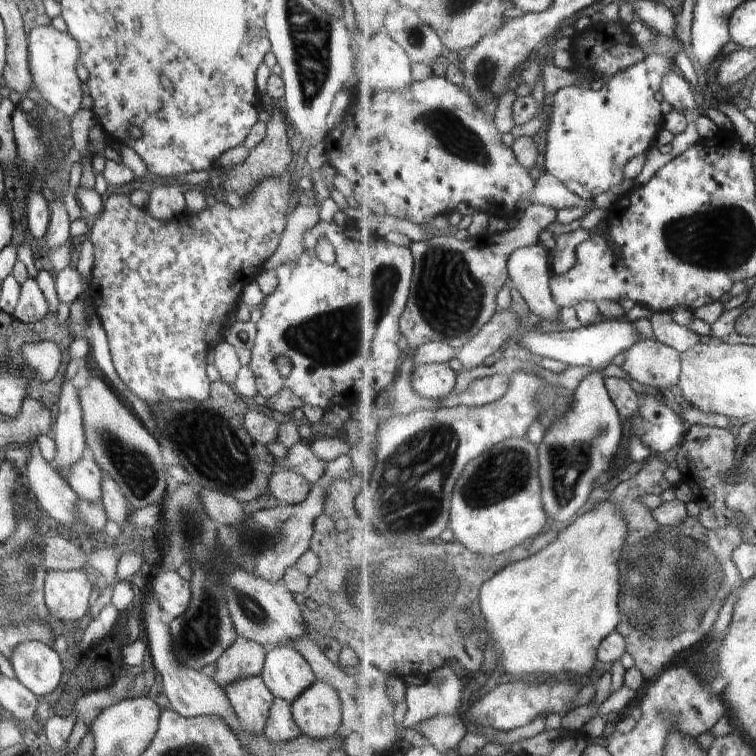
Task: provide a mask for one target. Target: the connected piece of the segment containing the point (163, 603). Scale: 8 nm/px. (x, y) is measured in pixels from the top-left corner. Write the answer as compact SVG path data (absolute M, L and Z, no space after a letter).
M178 571L154 573L149 579L149 585L162 610L172 614L174 618L186 612L192 600L190 583L182 578Z

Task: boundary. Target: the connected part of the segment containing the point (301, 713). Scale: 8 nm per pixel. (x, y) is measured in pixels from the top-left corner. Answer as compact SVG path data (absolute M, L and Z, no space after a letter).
M315 680L308 690L304 690L292 702L290 712L292 712L294 724L300 728L300 736L324 740L324 738L336 736L342 730L342 702L338 698L338 692L326 682Z

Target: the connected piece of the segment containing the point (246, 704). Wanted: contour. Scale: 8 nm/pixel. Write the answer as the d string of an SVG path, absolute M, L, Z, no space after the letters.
M261 676L240 678L228 684L223 692L240 720L240 726L252 737L263 736L270 706L274 702L272 692L266 688Z

